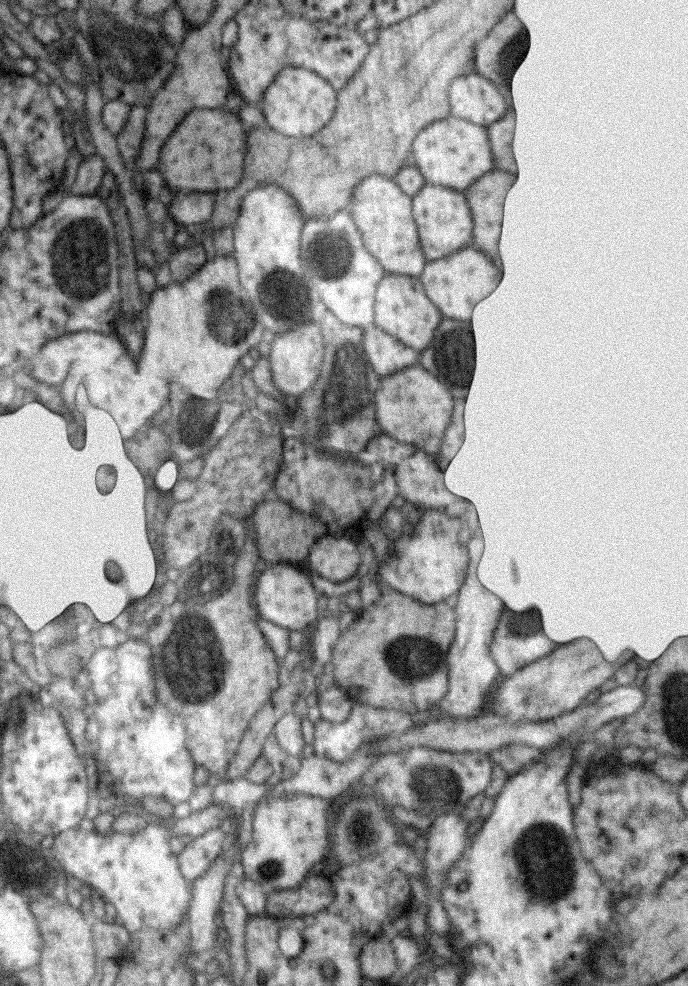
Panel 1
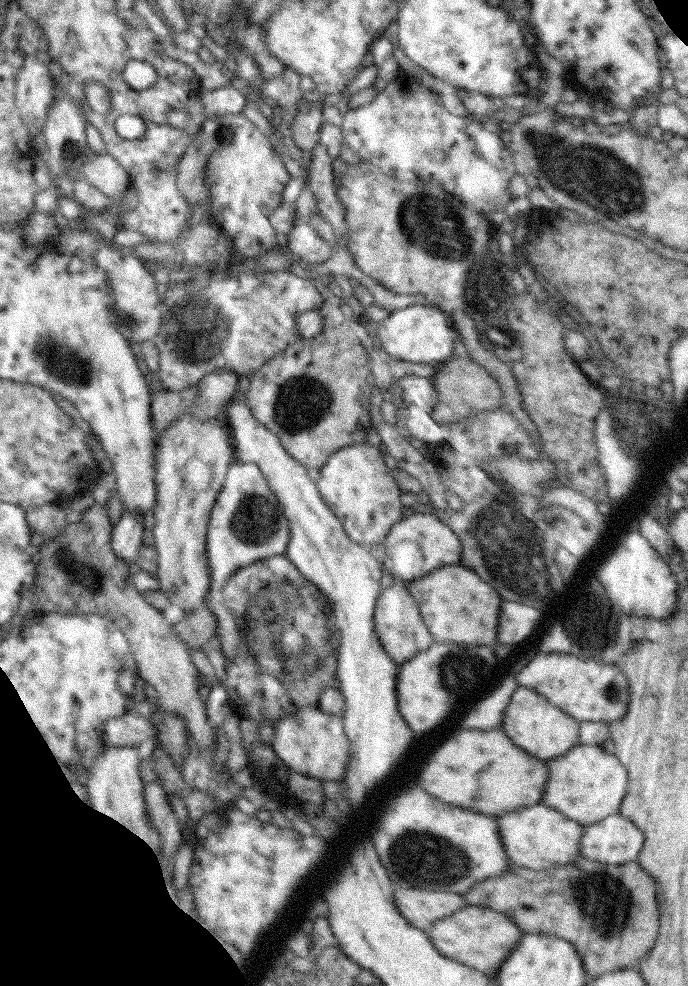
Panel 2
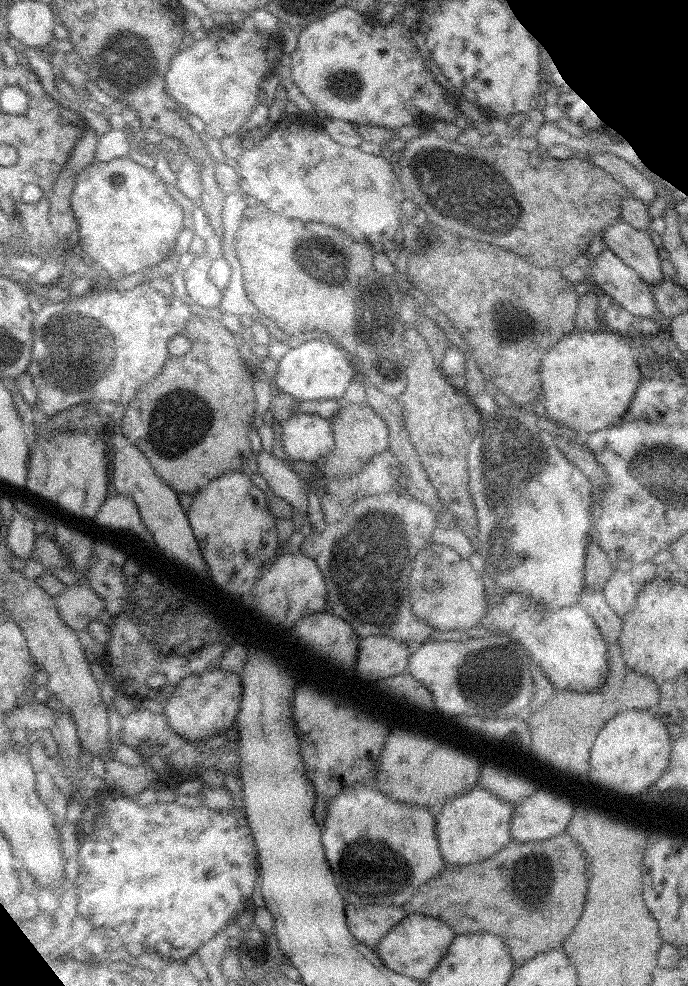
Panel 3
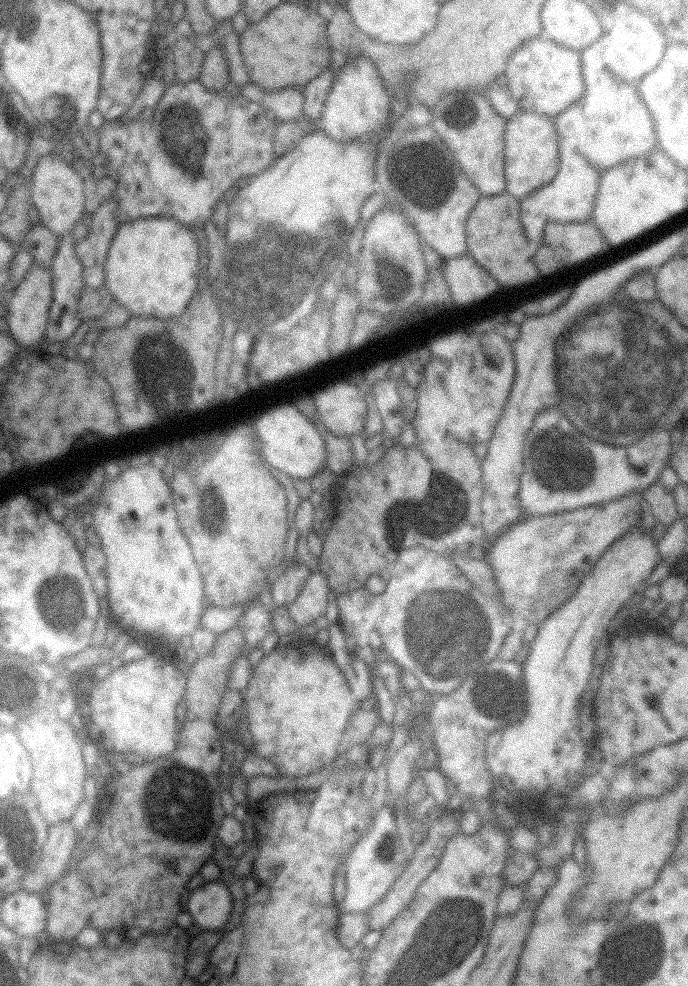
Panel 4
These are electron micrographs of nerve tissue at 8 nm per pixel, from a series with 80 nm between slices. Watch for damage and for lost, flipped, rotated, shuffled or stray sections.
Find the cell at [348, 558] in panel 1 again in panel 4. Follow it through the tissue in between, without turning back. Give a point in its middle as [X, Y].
[341, 408]

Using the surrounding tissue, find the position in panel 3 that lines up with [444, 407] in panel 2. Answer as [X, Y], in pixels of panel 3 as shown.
[334, 451]

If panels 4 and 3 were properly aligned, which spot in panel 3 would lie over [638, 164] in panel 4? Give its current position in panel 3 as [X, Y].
[383, 747]

